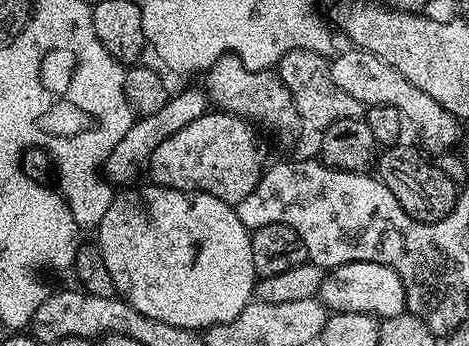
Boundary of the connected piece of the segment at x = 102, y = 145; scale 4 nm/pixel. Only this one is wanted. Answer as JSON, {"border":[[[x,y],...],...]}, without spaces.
{"border":[[[84,112],[82,124],[72,132],[65,132],[60,146],[52,146],[46,151],[54,161],[56,169],[56,184],[66,199],[66,204],[72,210],[72,218],[83,229],[97,229],[98,224],[108,214],[108,206],[115,198],[115,191],[104,175],[104,165],[108,154],[112,154],[112,146],[128,134],[128,130],[120,130],[112,134],[111,128],[105,128],[104,122],[96,122],[96,112]]]}

